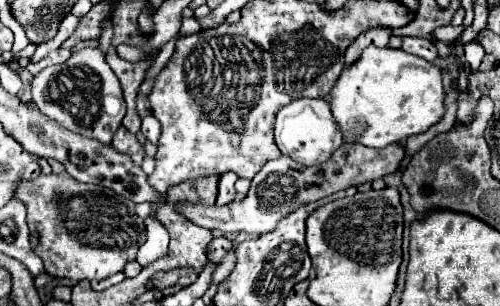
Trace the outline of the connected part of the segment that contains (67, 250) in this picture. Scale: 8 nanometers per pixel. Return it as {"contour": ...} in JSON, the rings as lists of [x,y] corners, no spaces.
{"contour":[[[68,172],[62,174],[40,174],[36,180],[28,180],[16,190],[16,198],[20,198],[28,208],[28,226],[30,226],[30,244],[32,250],[42,258],[46,274],[58,278],[78,280],[102,280],[120,270],[128,260],[136,258],[138,248],[146,240],[144,220],[134,212],[134,202],[118,196],[110,188],[96,184],[82,184],[74,180]]]}

